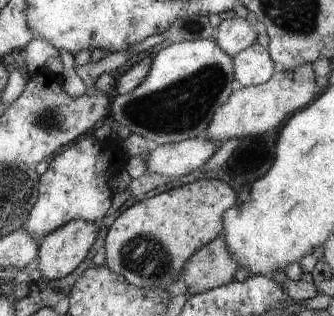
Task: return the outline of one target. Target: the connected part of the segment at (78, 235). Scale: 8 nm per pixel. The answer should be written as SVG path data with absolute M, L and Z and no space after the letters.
M85 220L66 222L38 246L38 268L44 278L60 280L72 274L88 256L100 228Z

